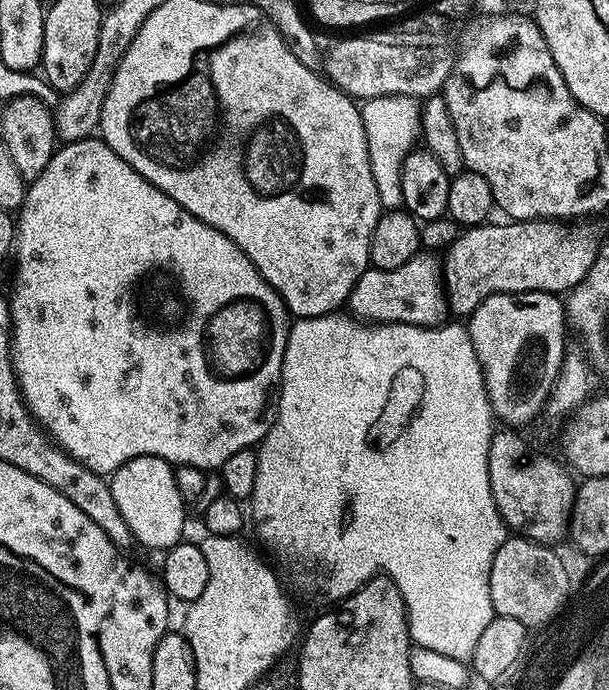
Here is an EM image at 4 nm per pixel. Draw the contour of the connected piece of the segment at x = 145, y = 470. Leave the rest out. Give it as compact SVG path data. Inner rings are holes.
M139 456L111 473L110 487L114 506L118 506L118 514L126 518L126 526L137 545L140 543L144 548L167 550L181 543L186 505L182 494L178 494L173 465L157 456Z

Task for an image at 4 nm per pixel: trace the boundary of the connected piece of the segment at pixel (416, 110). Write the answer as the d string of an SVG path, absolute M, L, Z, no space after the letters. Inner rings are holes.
M379 96L363 101L360 108L370 154L370 170L374 174L374 186L378 186L381 209L396 210L401 207L400 175L404 159L414 151L421 139L421 105L415 96Z

